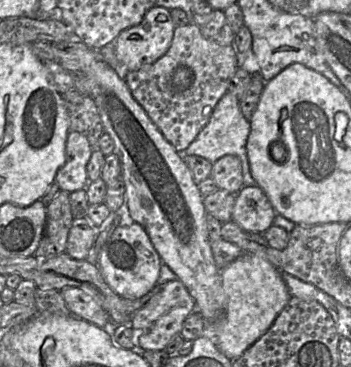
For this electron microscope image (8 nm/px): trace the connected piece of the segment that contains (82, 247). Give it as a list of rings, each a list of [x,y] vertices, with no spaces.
[[[74,218],[68,233],[65,253],[76,260],[90,256],[97,234],[97,228],[86,218]]]

